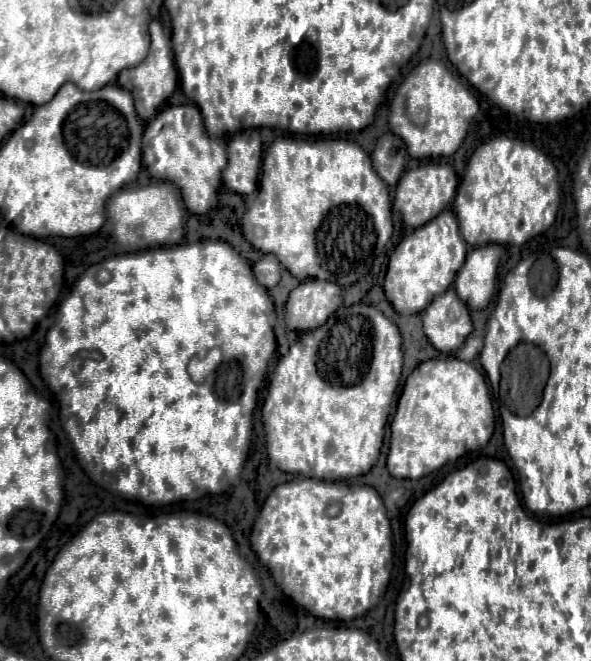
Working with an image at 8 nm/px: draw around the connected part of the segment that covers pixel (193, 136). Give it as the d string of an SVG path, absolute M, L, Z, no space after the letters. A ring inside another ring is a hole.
M195 104L172 105L147 122L143 134L143 164L153 178L173 182L181 190L189 212L205 214L217 203L227 150L222 140L207 136L201 112Z

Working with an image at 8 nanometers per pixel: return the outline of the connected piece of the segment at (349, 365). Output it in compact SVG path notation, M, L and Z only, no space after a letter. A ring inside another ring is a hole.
M367 304L349 306L347 314L335 314L321 328L305 332L289 348L289 354L279 360L263 404L263 428L271 464L283 472L319 480L367 474L379 458L391 398L399 386L403 366L401 342L399 328L383 312Z

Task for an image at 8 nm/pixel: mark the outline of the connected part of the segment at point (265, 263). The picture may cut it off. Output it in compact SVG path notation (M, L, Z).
M265 254L259 262L253 264L253 274L261 286L271 290L281 278L281 264L273 254Z

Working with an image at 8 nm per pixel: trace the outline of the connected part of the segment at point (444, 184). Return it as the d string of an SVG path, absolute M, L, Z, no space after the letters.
M425 164L417 166L413 170L407 170L397 188L395 188L395 198L393 198L393 208L401 212L405 226L409 228L419 228L427 224L433 216L437 216L455 196L457 190L457 174L451 166L447 164Z

